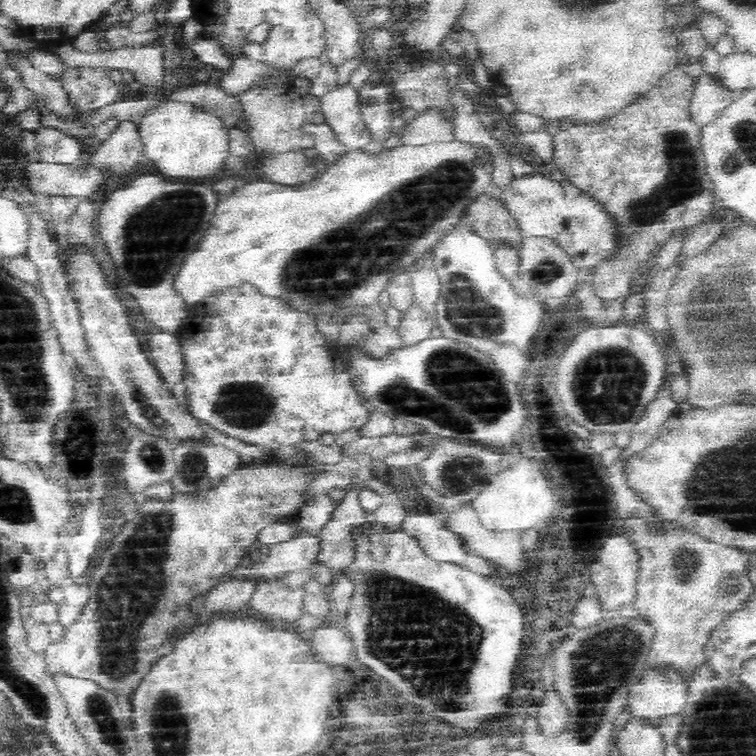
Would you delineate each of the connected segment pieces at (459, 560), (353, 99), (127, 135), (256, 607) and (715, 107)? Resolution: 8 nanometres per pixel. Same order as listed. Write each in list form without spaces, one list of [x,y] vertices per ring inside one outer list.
[[[431,510],[420,514],[407,511],[401,525],[404,532],[414,536],[430,559],[460,566],[466,564],[466,546],[454,531],[446,527],[441,512]]]
[[[352,85],[337,86],[322,96],[321,109],[325,123],[348,150],[365,148],[371,141],[371,132],[358,105],[357,90]]]
[[[130,120],[121,121],[87,162],[103,166],[112,178],[130,174],[134,166],[144,162],[138,125]]]
[[[279,579],[260,581],[247,608],[251,614],[281,623],[293,623],[302,616],[304,587],[290,587]]]
[[[705,70],[695,79],[690,111],[692,120],[701,127],[712,122],[723,113],[724,108],[740,96],[739,90],[728,88],[726,84]]]

